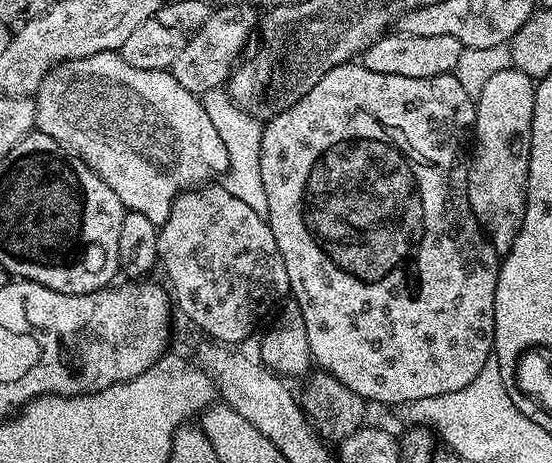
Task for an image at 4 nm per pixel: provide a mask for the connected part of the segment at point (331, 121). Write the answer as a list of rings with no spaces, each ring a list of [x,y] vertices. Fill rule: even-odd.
[[[350,63],[327,71],[327,75],[323,75],[323,79],[319,79],[319,83],[315,83],[315,87],[311,87],[311,91],[307,91],[307,95],[303,95],[303,99],[299,99],[299,103],[291,103],[291,107],[287,107],[279,115],[268,118],[264,122],[261,130],[261,150],[259,151],[259,175],[263,175],[263,191],[267,191],[267,220],[271,227],[271,235],[275,235],[275,244],[279,247],[279,255],[283,255],[283,267],[287,267],[287,279],[289,280],[292,300],[299,303],[303,323],[307,323],[307,343],[309,344],[310,358],[316,364],[318,361],[321,364],[318,366],[324,372],[329,373],[335,379],[339,379],[339,383],[343,383],[343,387],[351,387],[351,391],[355,391],[355,395],[362,397],[366,403],[378,401],[381,405],[398,407],[411,400],[426,399],[431,396],[446,395],[448,392],[459,391],[461,388],[467,387],[479,375],[479,371],[481,371],[488,357],[493,355],[495,287],[497,286],[497,276],[501,270],[501,262],[495,247],[469,209],[469,200],[467,199],[467,179],[469,178],[470,163],[467,150],[471,145],[471,134],[476,118],[477,107],[474,94],[472,92],[469,94],[465,90],[464,83],[453,73],[435,75],[427,79],[407,79],[407,75],[379,75],[379,71],[367,71],[359,63]]]

